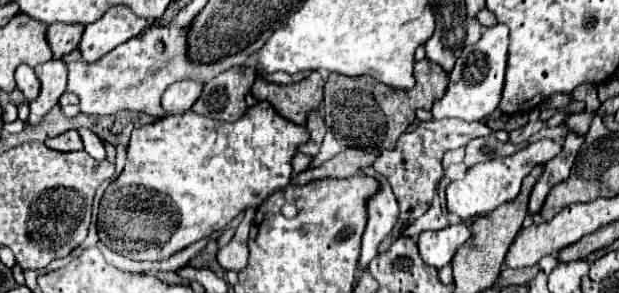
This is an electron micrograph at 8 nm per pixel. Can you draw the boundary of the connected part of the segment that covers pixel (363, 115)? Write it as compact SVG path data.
M430 60L416 62L414 76L416 86L412 90L392 92L392 88L378 84L368 76L350 78L342 74L330 74L330 80L324 86L324 106L322 106L326 126L332 130L332 134L336 134L338 140L342 140L350 148L372 150L374 154L394 148L400 134L404 134L406 128L414 122L416 110L418 108L432 110L432 102L444 96L448 84L448 74Z

